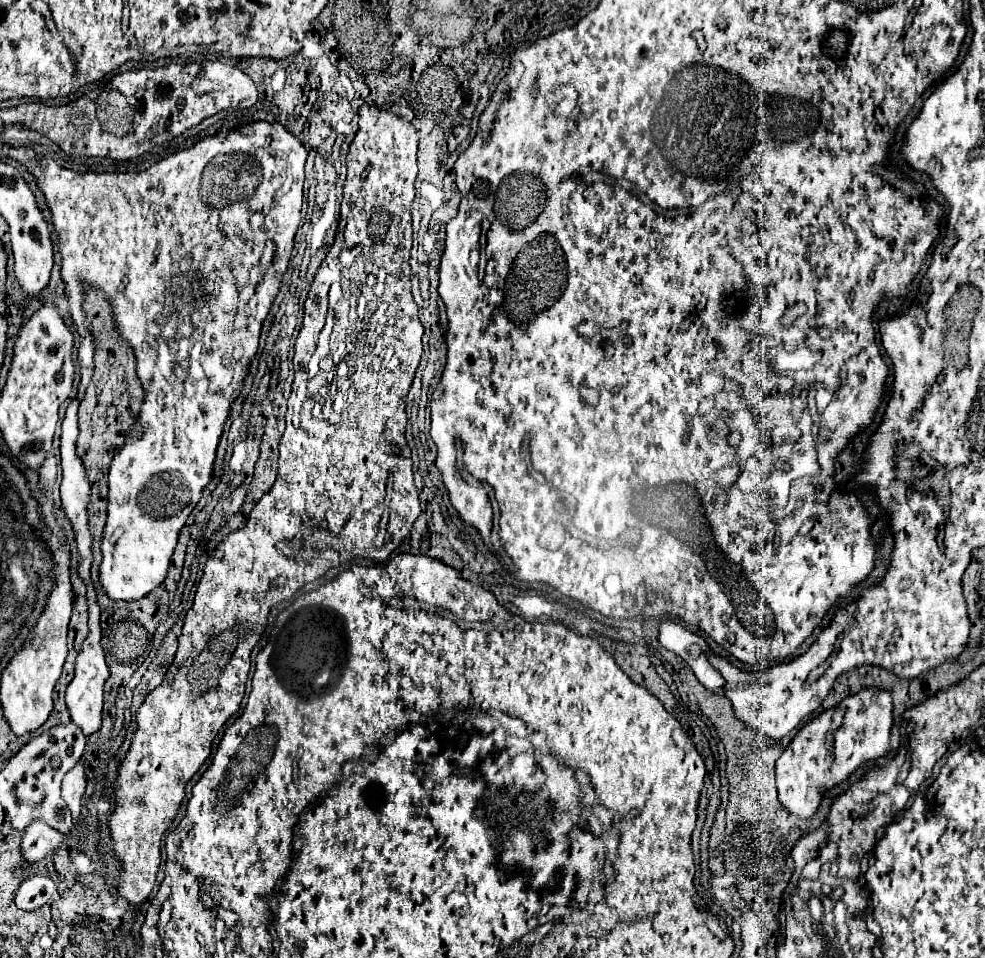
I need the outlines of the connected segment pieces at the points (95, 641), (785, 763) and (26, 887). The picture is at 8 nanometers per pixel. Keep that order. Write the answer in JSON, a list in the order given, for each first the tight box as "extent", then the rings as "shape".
[{"extent":[65,631,109,737],"shape":[[[89,631],[83,649],[77,657],[75,663],[75,679],[69,683],[67,693],[65,693],[65,701],[71,713],[73,723],[83,729],[83,733],[89,737],[93,731],[99,731],[101,727],[101,711],[103,711],[103,685],[109,677],[109,667],[105,661],[105,651],[101,647],[101,631]]]},{"extent":[777,687,891,819],"shape":[[[867,687],[857,695],[845,697],[837,707],[825,709],[813,717],[793,737],[777,761],[777,789],[783,807],[801,819],[811,819],[819,811],[823,795],[831,787],[843,783],[861,763],[885,757],[891,751],[891,727],[891,692],[883,693],[875,687]]]},{"extent":[15,875,57,911],"shape":[[[31,875],[21,881],[17,895],[15,895],[15,905],[23,911],[35,911],[41,905],[45,905],[55,895],[55,891],[57,889],[51,877]]]}]

